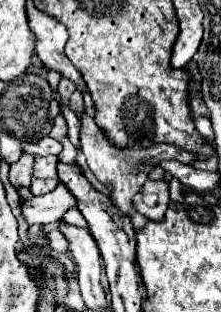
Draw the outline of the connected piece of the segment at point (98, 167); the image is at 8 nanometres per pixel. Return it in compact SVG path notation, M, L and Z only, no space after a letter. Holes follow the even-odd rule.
M83 115L81 119L81 147L83 147L83 153L87 157L87 165L89 169L93 171L93 175L103 183L107 185L109 189L109 197L111 197L111 203L127 217L131 217L137 209L133 205L133 197L143 189L143 185L148 179L148 174L150 172L151 163L157 163L157 161L172 160L177 159L183 164L190 164L195 155L193 153L187 153L187 151L179 151L179 147L175 145L151 145L147 149L117 149L115 145L111 145L107 141L107 135L95 125L95 121L87 115ZM134 168L134 169L130 169ZM135 169L139 173L135 173Z

